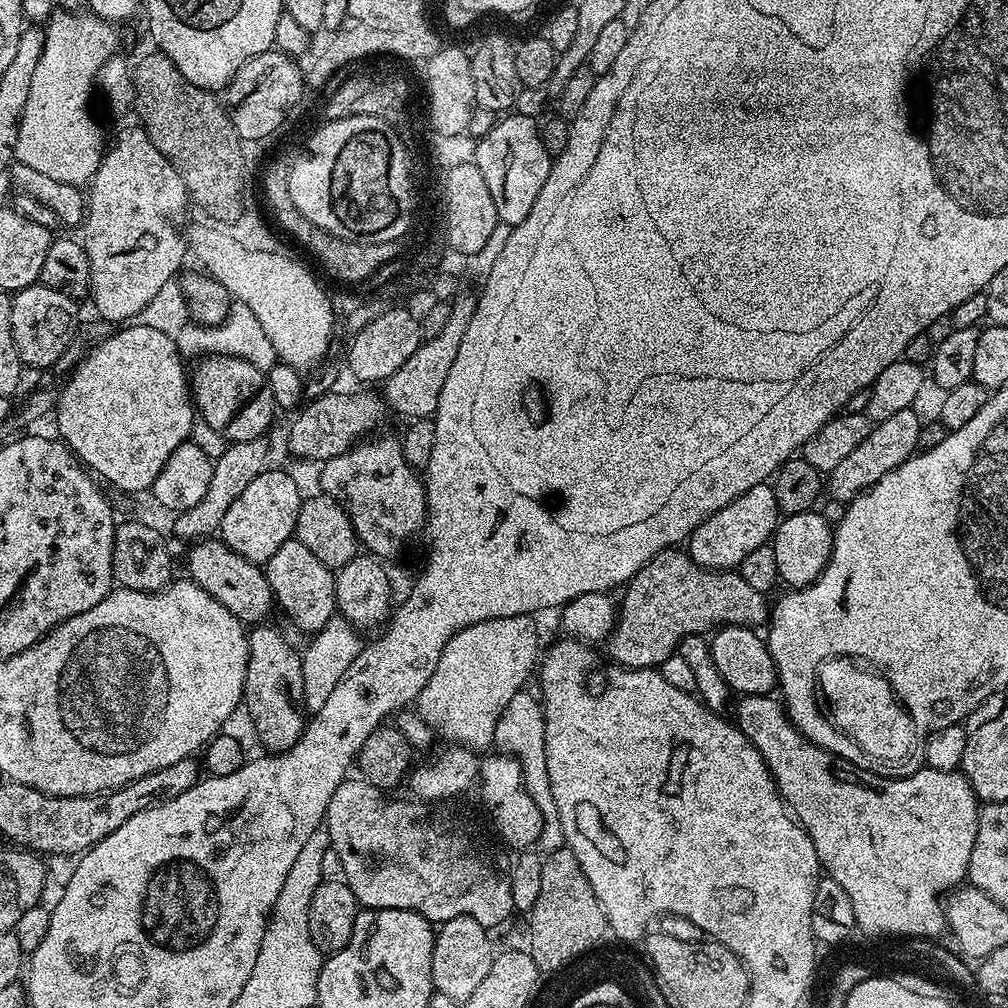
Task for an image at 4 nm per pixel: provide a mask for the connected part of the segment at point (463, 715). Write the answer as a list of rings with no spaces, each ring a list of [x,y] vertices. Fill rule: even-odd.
[[[531,615],[494,618],[466,626],[442,650],[438,666],[414,701],[419,712],[437,737],[445,736],[453,745],[481,750],[489,747],[502,710],[510,698],[525,687],[528,675],[538,664],[536,624]]]

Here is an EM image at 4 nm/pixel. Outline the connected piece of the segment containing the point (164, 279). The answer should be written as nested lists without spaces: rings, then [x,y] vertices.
[[[139,126],[133,128],[124,128],[116,136],[116,141],[107,145],[106,151],[101,158],[101,164],[97,168],[90,181],[90,187],[86,192],[86,215],[82,225],[82,243],[86,250],[86,258],[90,258],[90,297],[92,296],[92,304],[96,307],[96,312],[100,315],[99,319],[104,322],[113,322],[112,320],[124,320],[120,322],[135,321],[136,316],[146,306],[154,294],[161,290],[162,286],[170,282],[177,275],[175,272],[179,270],[180,263],[184,260],[184,252],[186,256],[186,240],[176,229],[176,224],[172,220],[176,220],[184,211],[190,208],[190,197],[186,186],[182,182],[182,178],[178,174],[178,170],[174,170],[172,163],[162,154],[162,150],[158,150],[158,146],[154,146],[154,142],[150,142],[150,138],[144,133],[144,129]]]

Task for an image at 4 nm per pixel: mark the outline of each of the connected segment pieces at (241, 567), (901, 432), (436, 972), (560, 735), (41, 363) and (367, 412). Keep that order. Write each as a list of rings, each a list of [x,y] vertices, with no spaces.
[[[209,538],[193,543],[188,552],[187,575],[206,594],[218,598],[230,614],[234,614],[245,626],[256,626],[274,612],[274,597],[270,590],[270,582],[266,578],[261,565],[242,558],[237,552],[232,552],[224,541],[219,538]]]
[[[915,407],[898,410],[894,418],[879,421],[869,430],[866,438],[862,438],[862,442],[858,442],[858,446],[854,446],[854,450],[850,450],[850,454],[846,454],[846,458],[842,458],[842,462],[838,462],[838,466],[827,473],[827,495],[843,502],[851,502],[860,493],[873,488],[890,470],[902,466],[902,462],[915,456],[920,448],[918,434],[922,427],[922,419],[916,411]]]
[[[459,916],[441,923],[436,932],[434,954],[431,956],[432,985],[439,995],[462,1004],[474,994],[479,983],[486,978],[496,955],[489,936],[489,931],[469,916]]]
[[[563,638],[563,639],[564,639],[564,640],[560,640],[560,641],[558,641],[558,642],[557,642],[557,644],[556,644],[556,645],[554,645],[554,646],[553,646],[553,648],[552,648],[552,649],[550,649],[550,650],[549,650],[549,652],[548,652],[548,653],[546,653],[546,654],[545,654],[545,656],[544,656],[544,653],[543,653],[543,656],[542,656],[542,659],[541,659],[541,660],[540,660],[540,661],[539,661],[539,664],[538,664],[538,676],[539,676],[539,672],[540,672],[540,692],[539,692],[539,691],[538,691],[538,696],[539,696],[539,699],[540,699],[540,700],[541,700],[541,701],[542,701],[542,707],[543,707],[543,709],[544,709],[544,745],[545,745],[545,746],[546,746],[546,774],[550,774],[550,790],[551,790],[551,791],[552,791],[552,793],[553,793],[553,794],[554,794],[554,802],[555,802],[555,803],[556,803],[556,805],[557,805],[557,806],[558,806],[558,814],[559,814],[559,815],[560,815],[560,823],[559,823],[559,826],[560,826],[560,828],[561,828],[561,829],[562,829],[562,830],[563,830],[563,831],[564,831],[564,842],[565,842],[565,845],[566,845],[566,847],[567,847],[567,848],[568,848],[568,849],[569,849],[569,850],[571,850],[571,851],[572,851],[572,852],[658,852],[658,870],[654,870],[654,872],[652,872],[652,874],[650,874],[650,876],[648,876],[648,878],[646,878],[646,902],[644,902],[644,904],[646,904],[646,908],[648,908],[648,910],[654,910],[654,914],[650,914],[650,922],[652,922],[652,921],[655,921],[655,920],[656,920],[656,919],[657,919],[657,918],[664,918],[664,917],[667,917],[667,916],[665,916],[665,915],[666,915],[666,914],[667,914],[667,912],[669,912],[669,914],[670,914],[670,916],[669,916],[669,917],[672,917],[672,918],[675,918],[675,917],[678,917],[678,916],[681,916],[681,917],[682,917],[682,918],[687,918],[687,917],[688,917],[688,916],[692,916],[692,920],[696,920],[696,924],[700,924],[700,926],[701,926],[701,927],[704,927],[704,928],[708,928],[708,931],[709,931],[709,932],[716,932],[716,935],[717,935],[717,936],[720,936],[720,940],[724,940],[724,944],[732,944],[732,948],[736,948],[736,952],[740,952],[740,955],[741,955],[741,956],[744,956],[744,959],[745,959],[745,960],[748,960],[748,962],[756,962],[756,966],[760,966],[760,964],[762,964],[762,962],[764,962],[764,964],[766,964],[766,954],[768,954],[768,950],[786,950],[786,948],[788,948],[788,950],[794,950],[794,948],[796,948],[796,946],[798,946],[798,944],[802,944],[802,942],[804,942],[804,940],[800,940],[800,936],[806,936],[806,938],[808,938],[808,935],[809,935],[809,934],[811,934],[811,932],[813,932],[813,931],[814,931],[814,909],[815,909],[815,907],[816,907],[816,893],[817,893],[817,891],[818,891],[818,889],[819,889],[819,888],[820,888],[820,887],[821,887],[821,884],[820,884],[820,876],[821,876],[821,880],[822,880],[822,869],[821,869],[821,867],[820,867],[820,859],[819,859],[819,858],[818,858],[818,854],[817,854],[817,853],[816,853],[816,851],[815,851],[815,850],[814,850],[814,842],[813,842],[813,841],[812,841],[812,840],[811,840],[811,839],[810,839],[810,837],[808,837],[808,833],[807,833],[807,832],[805,832],[805,831],[804,831],[804,829],[803,829],[803,828],[801,828],[801,827],[800,827],[800,825],[799,825],[799,823],[797,823],[797,821],[796,821],[796,820],[795,820],[795,819],[793,819],[793,817],[792,817],[792,816],[791,816],[791,815],[790,815],[790,812],[789,812],[789,809],[788,809],[788,808],[787,808],[787,807],[786,807],[786,805],[785,805],[785,802],[784,802],[784,800],[783,800],[783,799],[782,799],[782,798],[781,798],[781,796],[780,796],[780,791],[779,791],[779,790],[778,790],[778,789],[777,789],[777,788],[776,788],[776,783],[775,783],[775,782],[774,782],[774,778],[773,778],[773,777],[772,777],[772,775],[771,775],[771,774],[770,774],[770,770],[769,770],[769,769],[768,769],[768,767],[767,767],[767,766],[766,766],[766,762],[765,762],[765,761],[764,761],[764,759],[763,759],[763,758],[762,758],[762,754],[758,754],[758,750],[757,750],[757,749],[756,749],[756,747],[754,747],[754,746],[753,746],[753,744],[752,744],[752,743],[751,743],[751,742],[749,742],[749,740],[748,740],[748,739],[747,739],[747,738],[746,738],[746,734],[742,734],[742,730],[741,730],[741,729],[740,729],[740,728],[737,728],[737,727],[736,727],[736,725],[735,725],[735,723],[733,723],[733,721],[732,721],[732,720],[731,720],[731,719],[728,719],[728,720],[723,720],[723,719],[724,719],[724,718],[725,718],[725,717],[724,717],[724,716],[723,716],[723,715],[721,715],[721,713],[719,713],[719,712],[712,712],[712,711],[710,711],[710,710],[709,710],[709,708],[706,708],[706,707],[704,707],[704,705],[703,705],[703,704],[701,704],[701,703],[700,703],[700,701],[699,701],[699,699],[697,699],[697,697],[696,697],[696,696],[695,696],[695,695],[693,695],[693,693],[692,693],[692,692],[691,692],[691,691],[688,691],[688,692],[689,692],[689,693],[688,693],[688,692],[683,692],[683,690],[682,690],[682,689],[680,689],[680,688],[679,688],[679,686],[678,686],[678,685],[676,685],[676,684],[671,684],[671,682],[670,682],[670,681],[668,681],[668,680],[667,680],[667,678],[666,678],[666,677],[664,677],[664,676],[663,676],[663,674],[662,674],[662,673],[663,673],[663,671],[660,671],[660,670],[657,670],[657,669],[654,669],[654,668],[625,668],[625,667],[621,667],[621,668],[620,668],[620,669],[619,669],[619,670],[616,670],[616,673],[614,673],[614,674],[613,674],[613,676],[612,676],[612,677],[610,677],[610,678],[609,678],[609,680],[608,680],[608,688],[604,688],[604,689],[602,689],[602,690],[601,690],[601,692],[591,692],[591,690],[590,690],[590,689],[588,689],[588,676],[587,676],[587,672],[588,672],[588,671],[590,671],[590,670],[591,670],[591,668],[592,668],[592,656],[591,656],[591,654],[590,654],[590,653],[588,653],[588,648],[589,648],[589,645],[588,645],[588,644],[587,644],[587,643],[584,643],[584,642],[581,642],[581,641],[579,641],[579,640],[577,640],[577,639],[575,639],[575,638]]]
[[[39,282],[13,295],[11,332],[23,365],[50,368],[60,360],[61,354],[73,343],[72,338],[78,324],[77,304],[79,303],[73,297]]]
[[[330,390],[326,393],[324,393],[321,396],[313,397],[308,403],[310,403],[308,406],[307,404],[296,414],[298,415],[289,432],[288,432],[288,446],[291,450],[291,452],[300,457],[300,458],[308,458],[310,460],[316,460],[315,462],[323,462],[325,460],[329,460],[330,458],[338,457],[340,454],[344,454],[349,451],[352,447],[355,447],[360,439],[363,439],[364,435],[366,435],[380,420],[380,418],[383,416],[384,412],[386,413],[386,406],[383,402],[383,399],[376,393],[376,395],[370,393],[372,391],[370,390],[364,390],[368,392],[335,392],[335,390]]]

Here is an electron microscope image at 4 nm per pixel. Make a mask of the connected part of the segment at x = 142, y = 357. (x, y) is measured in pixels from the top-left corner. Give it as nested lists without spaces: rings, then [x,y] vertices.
[[[135,322],[121,328],[124,328],[121,332],[113,331],[96,342],[100,344],[86,352],[72,369],[65,379],[69,380],[64,389],[58,392],[54,421],[60,431],[59,439],[67,444],[85,469],[95,473],[105,485],[113,484],[122,492],[147,493],[154,478],[162,472],[162,466],[166,466],[170,454],[192,435],[194,397],[190,391],[189,373],[184,373],[185,361],[176,349],[175,341],[153,327]]]

